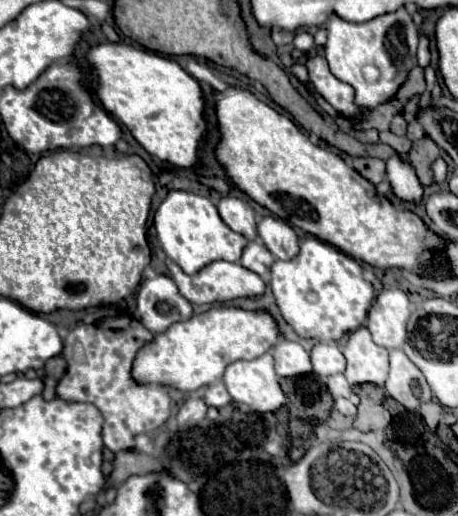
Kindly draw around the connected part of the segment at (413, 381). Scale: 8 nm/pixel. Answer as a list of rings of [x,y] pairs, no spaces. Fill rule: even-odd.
[[[390,350],[390,376],[384,384],[384,390],[406,410],[416,410],[420,404],[432,400],[424,374],[402,350]]]

